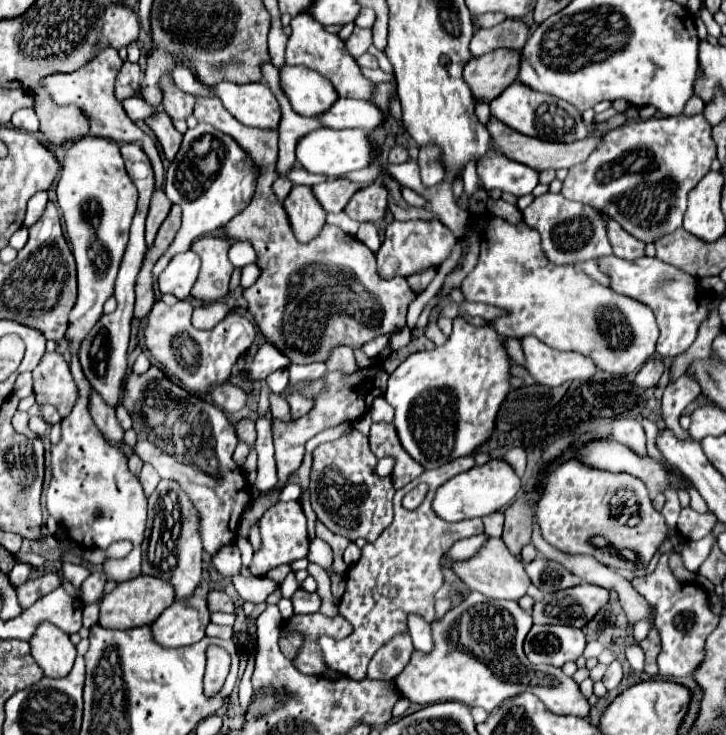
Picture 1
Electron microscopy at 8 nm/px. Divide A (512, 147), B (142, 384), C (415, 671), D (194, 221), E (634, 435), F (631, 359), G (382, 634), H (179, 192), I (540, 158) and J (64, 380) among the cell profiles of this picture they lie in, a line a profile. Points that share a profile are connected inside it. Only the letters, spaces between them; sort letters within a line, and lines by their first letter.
A I
B
C
D H
E
F
G
J

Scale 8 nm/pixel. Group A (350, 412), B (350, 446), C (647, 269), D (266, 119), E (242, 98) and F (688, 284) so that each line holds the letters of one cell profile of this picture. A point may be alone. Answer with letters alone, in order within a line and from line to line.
A
B
C F
D E

